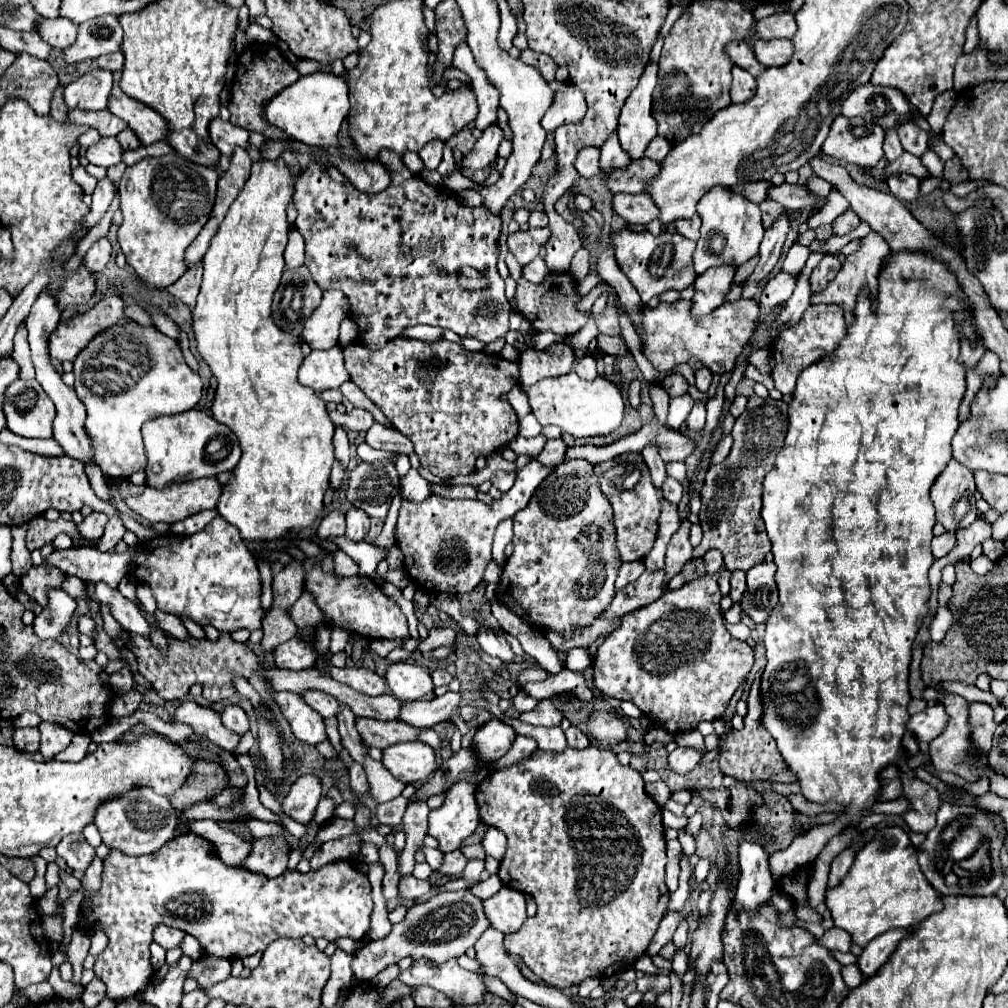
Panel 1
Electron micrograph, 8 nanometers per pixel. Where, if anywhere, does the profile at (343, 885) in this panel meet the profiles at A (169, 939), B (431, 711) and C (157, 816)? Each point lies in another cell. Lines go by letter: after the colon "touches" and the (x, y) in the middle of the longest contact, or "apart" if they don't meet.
A: touches (168, 926)
B: apart
C: touches (143, 854)

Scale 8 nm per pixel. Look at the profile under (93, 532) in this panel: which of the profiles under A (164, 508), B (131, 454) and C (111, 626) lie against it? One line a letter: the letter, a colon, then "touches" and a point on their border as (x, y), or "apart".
A: apart
B: apart
C: apart

